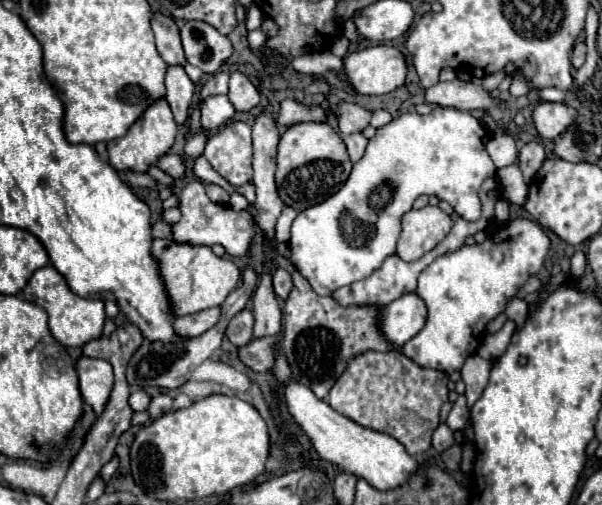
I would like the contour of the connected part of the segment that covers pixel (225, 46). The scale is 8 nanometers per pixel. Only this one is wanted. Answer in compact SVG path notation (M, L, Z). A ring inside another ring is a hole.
M186 21L180 29L186 61L204 73L216 73L232 55L232 43L204 21Z

